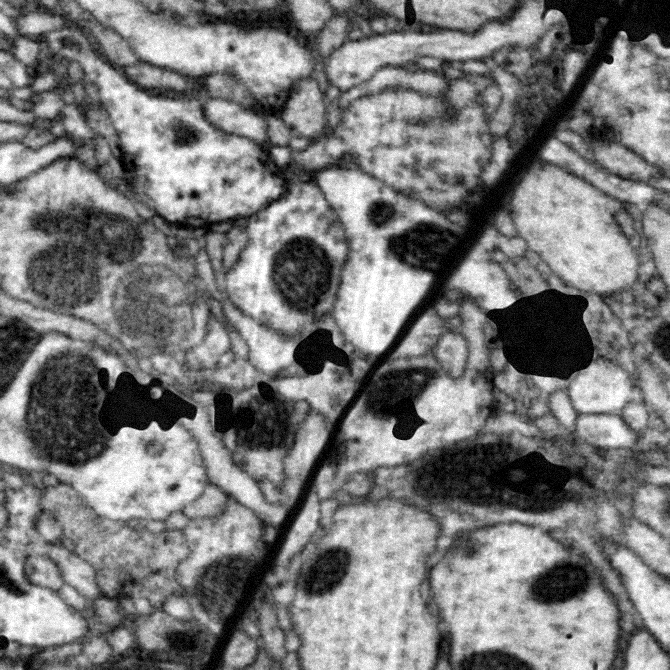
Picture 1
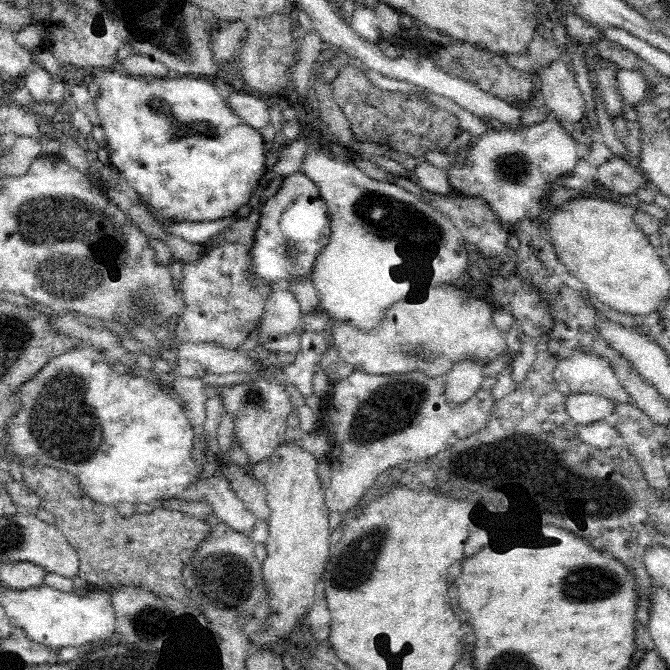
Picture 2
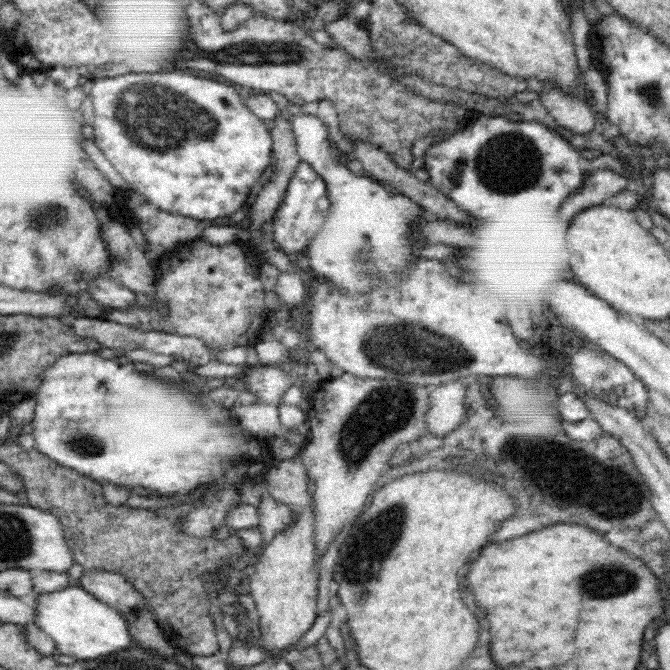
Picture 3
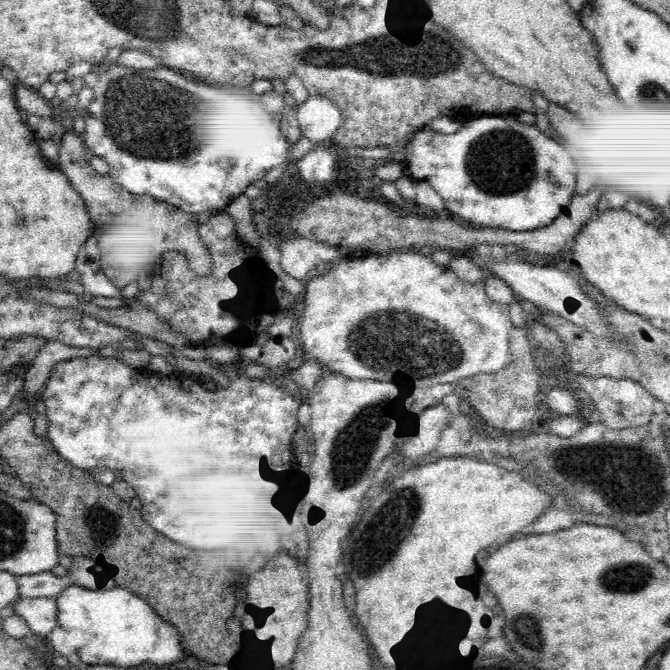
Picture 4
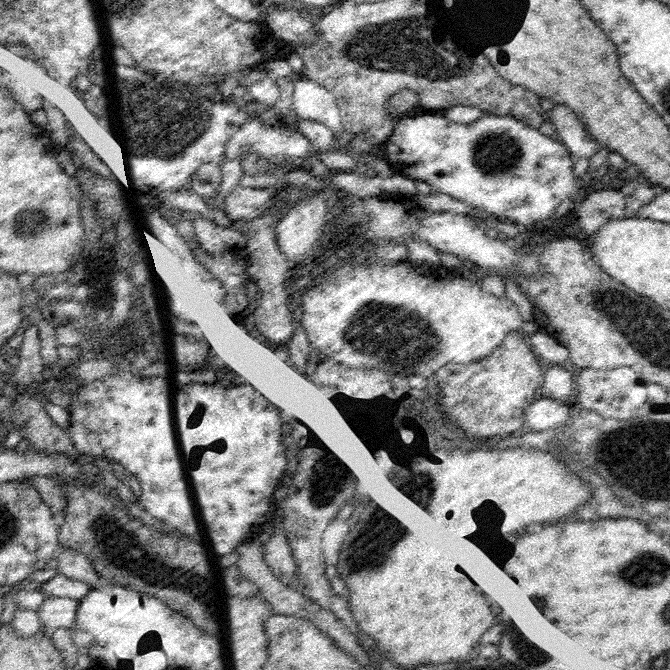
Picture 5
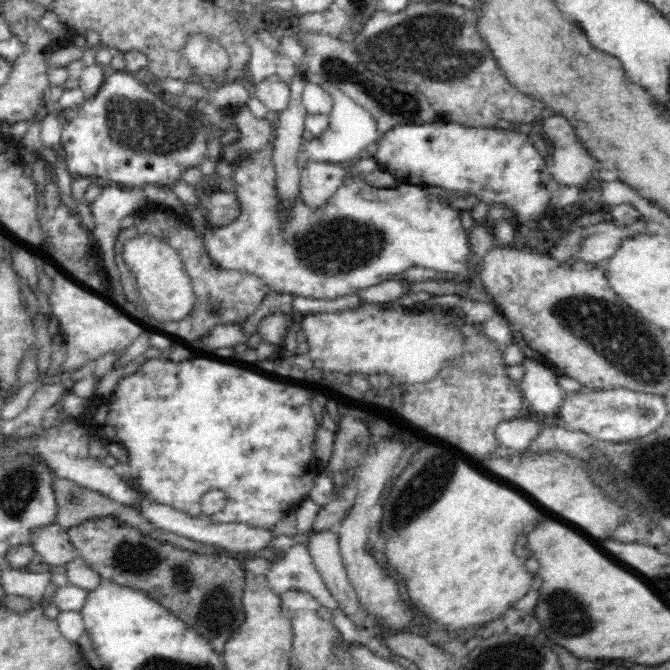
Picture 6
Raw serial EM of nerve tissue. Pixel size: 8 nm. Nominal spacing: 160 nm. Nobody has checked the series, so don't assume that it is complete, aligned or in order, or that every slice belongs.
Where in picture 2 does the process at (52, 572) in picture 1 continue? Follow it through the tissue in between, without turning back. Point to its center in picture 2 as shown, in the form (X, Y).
(23, 576)

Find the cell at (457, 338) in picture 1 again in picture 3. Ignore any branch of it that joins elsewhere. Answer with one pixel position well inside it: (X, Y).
(447, 406)

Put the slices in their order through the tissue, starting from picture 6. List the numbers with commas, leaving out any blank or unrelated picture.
6, 5, 4, 3, 2, 1

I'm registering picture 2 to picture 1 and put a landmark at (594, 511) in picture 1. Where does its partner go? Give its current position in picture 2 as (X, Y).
(601, 515)

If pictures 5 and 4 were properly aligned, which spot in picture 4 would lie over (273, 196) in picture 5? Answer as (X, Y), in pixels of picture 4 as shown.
(283, 198)

